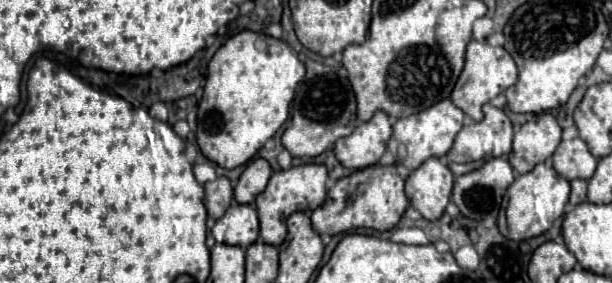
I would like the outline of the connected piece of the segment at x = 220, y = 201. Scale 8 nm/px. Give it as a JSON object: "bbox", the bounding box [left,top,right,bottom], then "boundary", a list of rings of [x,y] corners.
{"bbox":[204,176,232,220],"boundary":[[[218,176],[214,182],[206,182],[204,190],[206,190],[204,206],[208,210],[208,216],[218,220],[232,202],[232,184],[226,176]]]}

